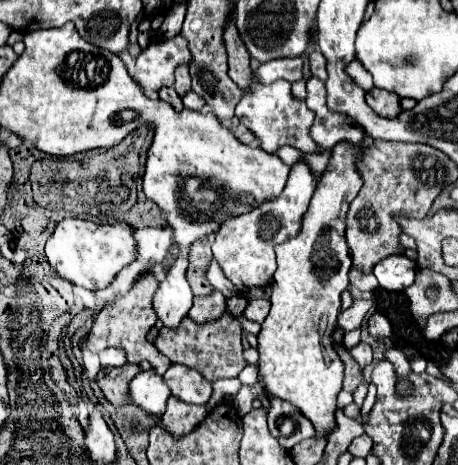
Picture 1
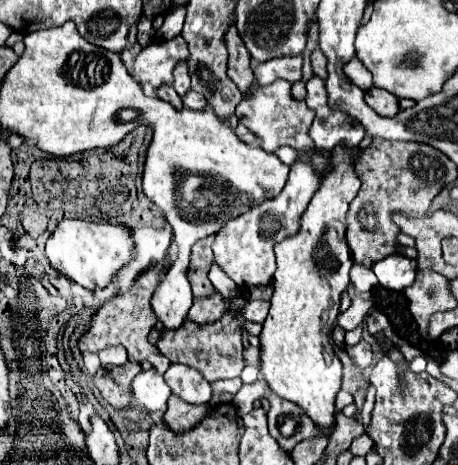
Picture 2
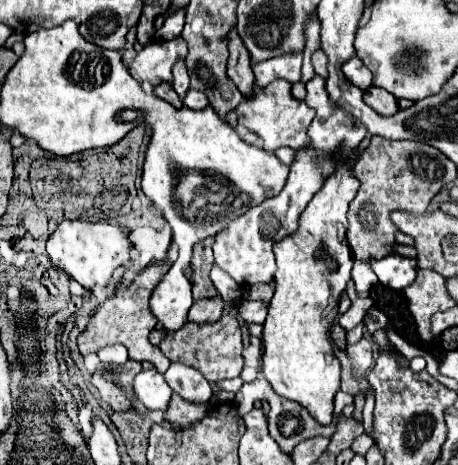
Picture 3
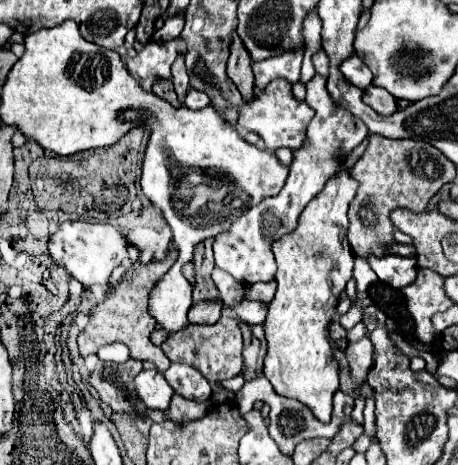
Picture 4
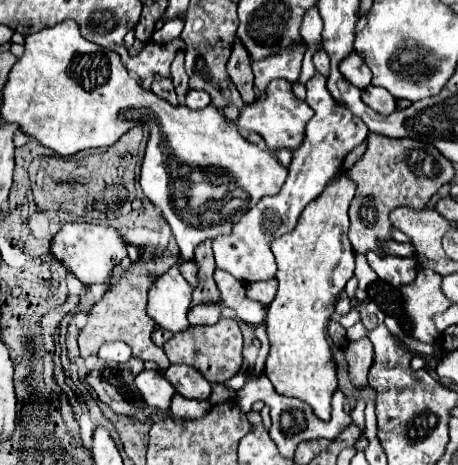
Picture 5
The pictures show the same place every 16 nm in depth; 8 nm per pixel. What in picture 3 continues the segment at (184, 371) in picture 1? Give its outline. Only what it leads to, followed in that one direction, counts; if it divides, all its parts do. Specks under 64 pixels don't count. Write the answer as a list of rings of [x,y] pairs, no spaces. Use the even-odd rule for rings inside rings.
[[[170,364],[170,368],[164,372],[166,382],[172,386],[174,394],[182,396],[184,400],[192,402],[208,402],[212,398],[212,386],[196,368],[184,366],[184,364]]]

